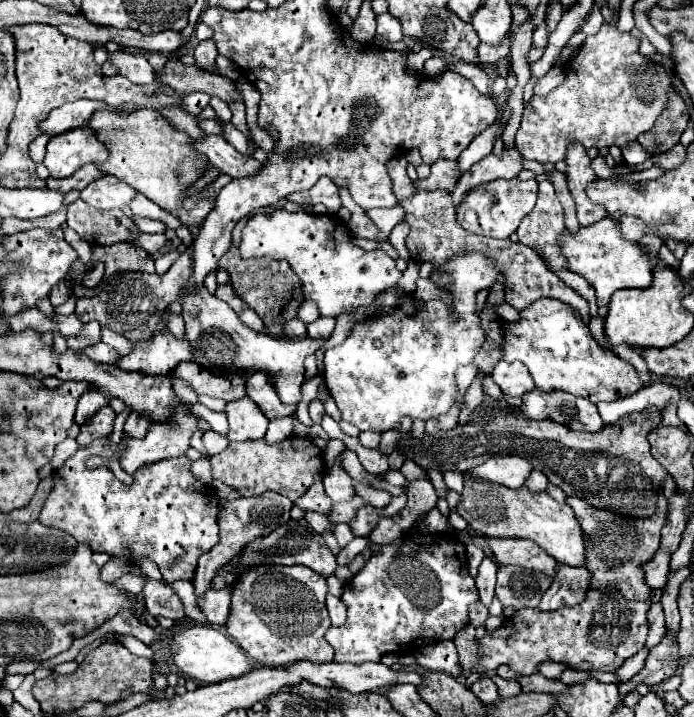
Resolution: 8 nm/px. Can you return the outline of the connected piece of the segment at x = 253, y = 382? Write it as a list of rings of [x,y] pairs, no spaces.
[[[255,371],[249,381],[247,381],[247,395],[259,405],[259,409],[269,417],[269,419],[279,419],[287,415],[295,415],[297,403],[295,405],[285,405],[281,403],[275,385],[271,377],[265,371]]]

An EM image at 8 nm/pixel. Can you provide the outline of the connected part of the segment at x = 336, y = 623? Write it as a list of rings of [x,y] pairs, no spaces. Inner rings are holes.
[[[327,595],[327,609],[329,609],[329,617],[331,617],[331,625],[333,627],[341,627],[347,619],[347,607],[339,597]]]

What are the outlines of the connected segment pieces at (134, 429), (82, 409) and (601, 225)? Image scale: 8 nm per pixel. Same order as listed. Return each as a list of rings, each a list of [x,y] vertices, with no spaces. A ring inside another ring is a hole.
[[[129,413],[127,421],[125,421],[125,433],[129,437],[145,437],[149,425],[151,425],[151,421],[147,417],[141,417],[139,413]]]
[[[87,389],[77,403],[77,413],[75,413],[75,423],[85,423],[97,413],[101,407],[109,405],[109,397],[99,393],[97,389]]]
[[[607,217],[597,221],[595,225],[579,227],[575,233],[565,229],[557,241],[563,257],[567,259],[567,269],[579,273],[593,285],[599,307],[609,305],[611,295],[619,289],[645,289],[647,285],[651,285],[651,269],[655,267],[655,259],[649,259],[647,251],[643,251],[637,243],[625,241],[621,237],[619,225],[615,225]]]

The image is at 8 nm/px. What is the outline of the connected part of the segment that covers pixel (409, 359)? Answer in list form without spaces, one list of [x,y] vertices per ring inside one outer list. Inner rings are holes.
[[[463,253],[447,261],[439,273],[447,274],[453,283],[443,287],[453,297],[455,315],[459,317],[453,321],[453,315],[447,311],[445,301],[433,303],[401,303],[393,309],[389,315],[373,315],[361,323],[355,325],[353,333],[337,347],[325,351],[325,385],[335,399],[341,419],[347,423],[353,423],[361,431],[389,431],[393,429],[403,415],[409,415],[411,419],[433,419],[441,413],[447,413],[449,407],[457,401],[457,385],[455,385],[455,369],[459,365],[473,363],[475,355],[479,353],[479,347],[485,341],[485,333],[481,329],[479,317],[475,315],[477,305],[477,293],[483,287],[491,287],[499,275],[495,269],[495,263],[491,263],[487,257],[479,253]]]

